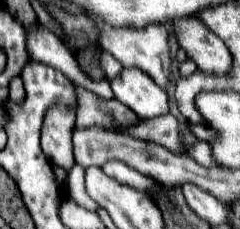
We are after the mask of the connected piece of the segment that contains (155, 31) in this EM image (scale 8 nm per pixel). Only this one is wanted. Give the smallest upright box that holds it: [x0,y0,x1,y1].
[95,19,175,89]

